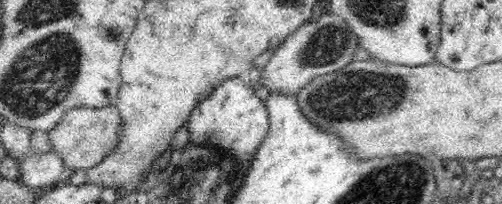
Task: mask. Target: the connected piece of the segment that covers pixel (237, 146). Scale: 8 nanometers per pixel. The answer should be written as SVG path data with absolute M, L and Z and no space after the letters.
M245 76L228 78L217 86L208 97L190 113L186 123L190 140L194 145L215 145L230 160L242 164L257 152L269 132L269 111L267 106L254 94L252 85Z

